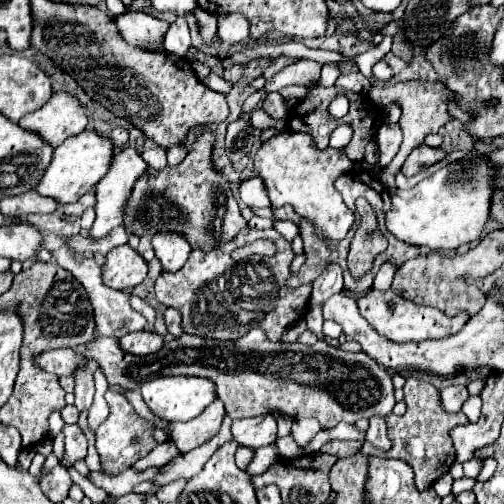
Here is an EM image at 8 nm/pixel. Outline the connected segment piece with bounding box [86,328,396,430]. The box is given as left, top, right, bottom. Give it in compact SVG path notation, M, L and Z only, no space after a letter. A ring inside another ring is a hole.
M252 328L246 336L240 340L204 340L198 336L180 336L172 342L164 344L156 354L152 356L128 356L126 352L120 352L116 348L116 340L96 336L86 344L86 360L94 360L98 368L104 372L108 384L118 384L128 390L138 390L140 384L160 378L160 376L200 376L208 378L216 384L220 400L226 404L226 412L232 418L250 418L250 416L262 416L272 408L278 408L280 412L292 416L292 418L316 418L322 428L334 428L340 420L354 424L360 420L360 416L388 416L396 404L394 400L394 386L392 378L386 374L384 366L376 364L376 360L370 360L368 354L358 352L344 352L340 348L334 348L326 344L324 340L318 340L314 346L304 346L300 342L284 344L284 342L270 342L264 332Z

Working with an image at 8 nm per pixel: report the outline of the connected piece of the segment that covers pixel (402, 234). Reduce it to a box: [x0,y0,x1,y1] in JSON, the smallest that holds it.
[386,159,498,252]

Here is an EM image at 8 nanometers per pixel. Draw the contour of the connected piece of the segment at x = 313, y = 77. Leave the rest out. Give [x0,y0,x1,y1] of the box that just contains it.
[264,60,322,92]

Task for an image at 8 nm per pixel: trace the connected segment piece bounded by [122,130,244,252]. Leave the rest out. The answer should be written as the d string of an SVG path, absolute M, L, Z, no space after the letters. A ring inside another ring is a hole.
M204 130L198 134L182 164L174 168L166 166L162 170L148 168L146 174L136 180L122 218L122 226L128 234L142 238L172 230L176 234L184 234L192 250L202 252L210 252L238 234L238 230L244 226L244 220L232 194L230 180L220 174L212 162L214 142L214 132Z

